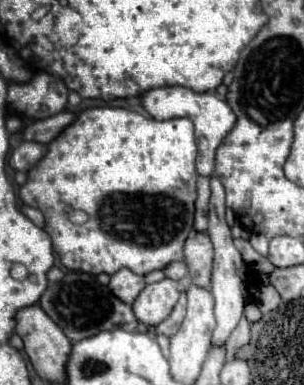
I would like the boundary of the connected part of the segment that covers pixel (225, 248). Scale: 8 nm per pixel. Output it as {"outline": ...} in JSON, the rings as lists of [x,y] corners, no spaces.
{"outline":[[[213,175],[211,177],[211,201],[209,201],[209,229],[207,235],[211,237],[211,243],[215,247],[215,259],[213,259],[213,275],[211,275],[211,293],[215,297],[215,319],[217,319],[217,327],[213,331],[213,347],[225,345],[225,341],[229,339],[229,335],[233,333],[233,329],[237,327],[241,315],[243,315],[243,307],[245,307],[245,285],[241,279],[241,269],[243,269],[243,261],[241,261],[241,253],[235,249],[233,245],[233,237],[229,233],[229,225],[225,223],[225,191],[221,181]]]}

